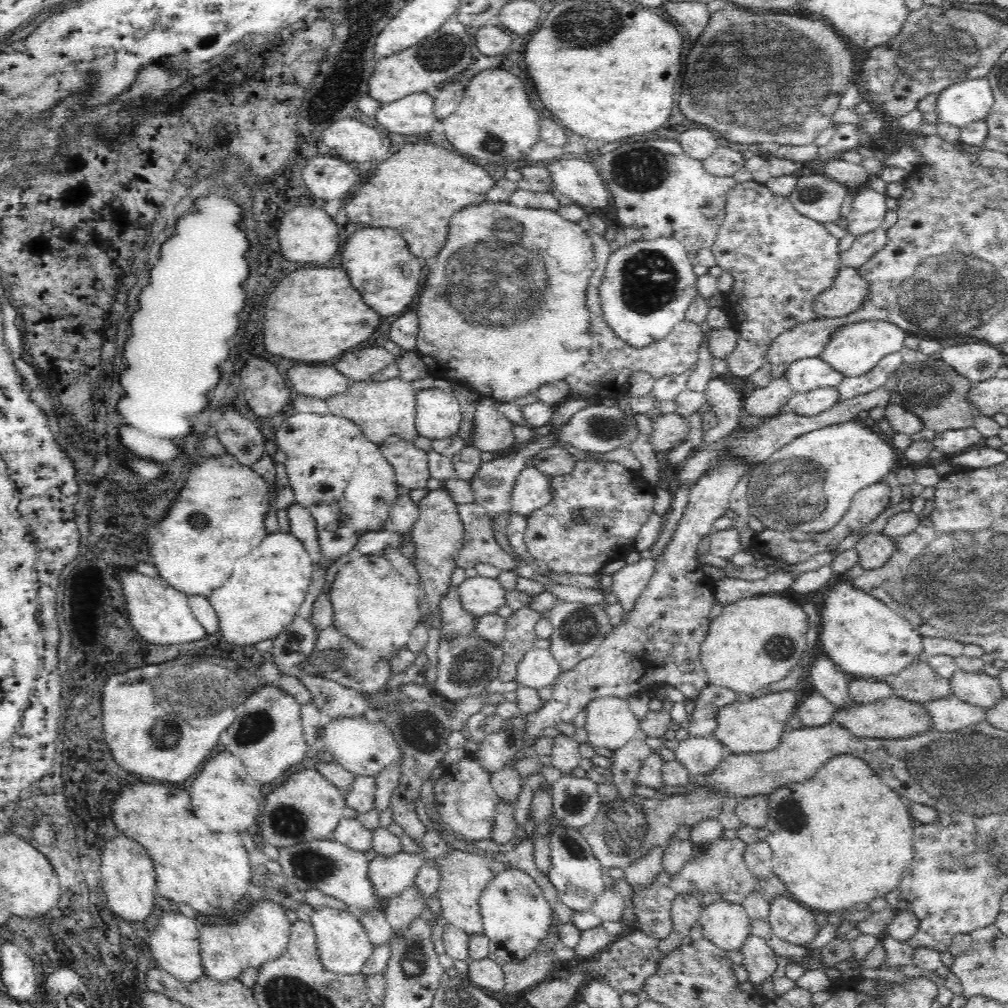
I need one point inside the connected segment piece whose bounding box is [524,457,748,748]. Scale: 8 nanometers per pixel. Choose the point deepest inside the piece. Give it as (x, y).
(661, 640)

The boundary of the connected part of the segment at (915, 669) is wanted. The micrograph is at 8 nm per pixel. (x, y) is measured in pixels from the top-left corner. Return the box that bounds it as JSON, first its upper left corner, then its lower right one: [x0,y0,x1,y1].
[883,658,953,703]

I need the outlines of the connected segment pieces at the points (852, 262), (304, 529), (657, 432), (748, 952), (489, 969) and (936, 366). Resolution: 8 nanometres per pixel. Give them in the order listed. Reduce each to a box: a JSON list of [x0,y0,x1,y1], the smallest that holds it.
[[841,226,887,269],[287,503,322,566],[650,412,688,453],[741,935,777,987],[469,958,505,993],[884,357,974,433]]

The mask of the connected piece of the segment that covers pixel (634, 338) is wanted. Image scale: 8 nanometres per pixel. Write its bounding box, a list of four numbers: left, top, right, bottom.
[599,237,698,348]

